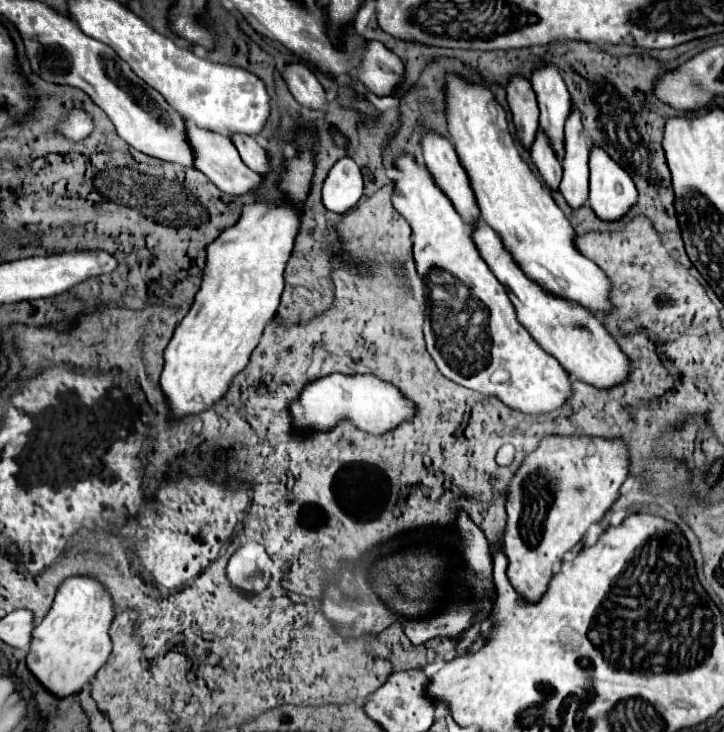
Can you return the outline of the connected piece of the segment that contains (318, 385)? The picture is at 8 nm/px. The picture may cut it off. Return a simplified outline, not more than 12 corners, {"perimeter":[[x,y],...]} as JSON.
{"perimeter":[[328,375],[292,405],[296,427],[350,419],[386,433],[416,411],[374,375]]}

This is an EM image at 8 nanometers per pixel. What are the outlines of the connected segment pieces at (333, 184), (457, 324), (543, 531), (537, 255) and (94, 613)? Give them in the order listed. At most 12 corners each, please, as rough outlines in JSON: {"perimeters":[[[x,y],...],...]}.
{"perimeters":[[[352,157],[328,173],[322,201],[346,213],[362,197],[362,173]],[[410,153],[412,229],[426,349],[450,381],[524,413],[568,373],[520,327],[470,229]],[[546,435],[506,493],[514,589],[536,603],[618,501],[624,439]],[[446,75],[480,217],[522,271],[592,313],[610,281],[522,159],[484,83]],[[66,579],[32,629],[28,669],[80,693],[112,651],[112,599]]]}

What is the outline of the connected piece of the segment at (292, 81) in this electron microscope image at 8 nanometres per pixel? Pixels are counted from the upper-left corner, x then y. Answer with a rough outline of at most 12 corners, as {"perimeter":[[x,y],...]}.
{"perimeter":[[306,63],[282,77],[294,99],[320,113],[326,93]]}

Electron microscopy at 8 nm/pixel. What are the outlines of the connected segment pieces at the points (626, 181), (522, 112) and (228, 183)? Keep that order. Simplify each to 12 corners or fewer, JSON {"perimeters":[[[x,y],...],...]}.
{"perimeters":[[[590,149],[590,207],[616,221],[636,203],[632,177]],[[512,75],[506,91],[516,135],[530,149],[540,115],[532,83]],[[188,119],[188,147],[220,191],[242,195],[260,175],[240,161],[230,139]]]}

